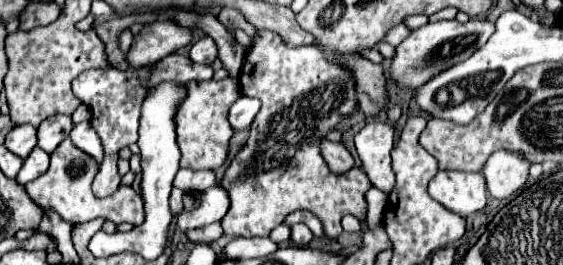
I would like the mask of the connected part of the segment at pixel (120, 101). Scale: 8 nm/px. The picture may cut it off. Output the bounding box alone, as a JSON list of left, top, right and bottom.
[73,67,147,198]

